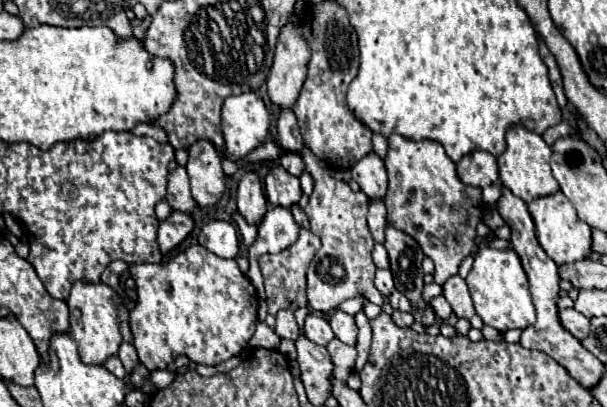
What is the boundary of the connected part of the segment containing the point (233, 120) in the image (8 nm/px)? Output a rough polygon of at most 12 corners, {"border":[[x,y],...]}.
{"border":[[254,92],[228,96],[222,132],[230,160],[260,146],[270,128]]}

